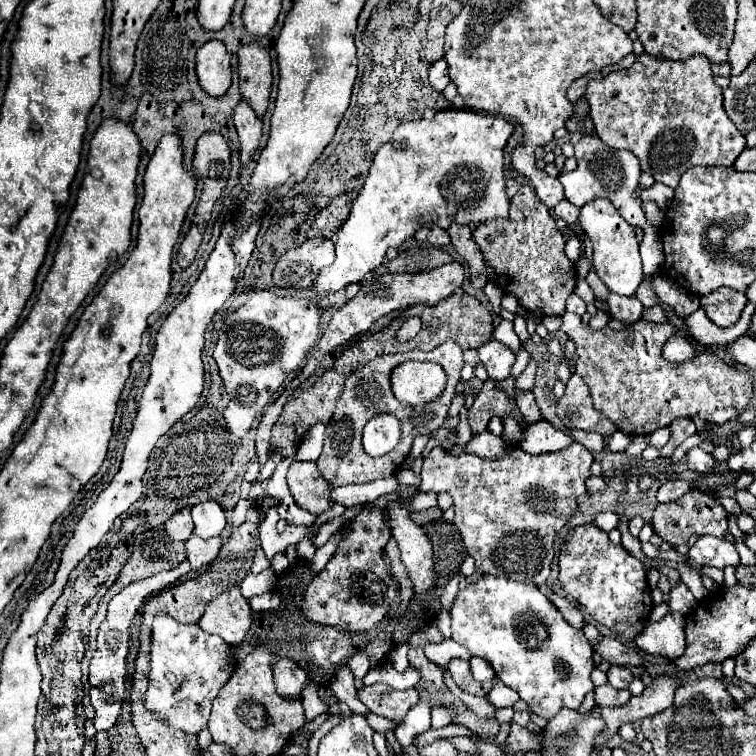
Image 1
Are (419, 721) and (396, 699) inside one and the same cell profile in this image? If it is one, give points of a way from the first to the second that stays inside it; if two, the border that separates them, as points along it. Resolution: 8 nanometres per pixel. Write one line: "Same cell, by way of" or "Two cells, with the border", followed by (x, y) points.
Two cells, with the border (399, 724), (402, 722), (402, 719), (406, 716), (406, 713), (413, 706), (416, 706), (420, 702), (420, 699), (422, 697)

